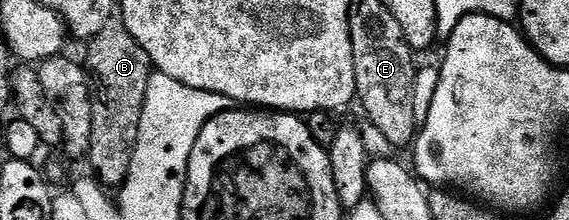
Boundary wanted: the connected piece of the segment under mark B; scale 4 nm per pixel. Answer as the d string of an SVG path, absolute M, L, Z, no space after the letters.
M120 20L109 22L107 28L93 37L88 46L89 55L83 58L83 62L95 83L95 99L92 106L91 148L87 158L91 160L94 175L103 186L119 188L130 174L138 146L139 124L145 107L142 96L147 92L149 77L155 73L153 61Z

